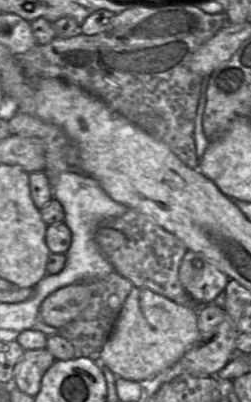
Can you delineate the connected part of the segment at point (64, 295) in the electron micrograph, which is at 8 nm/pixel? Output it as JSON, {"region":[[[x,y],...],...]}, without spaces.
{"region":[[[88,282],[63,287],[49,295],[40,307],[40,320],[61,329],[76,319],[89,305],[91,290]]]}

